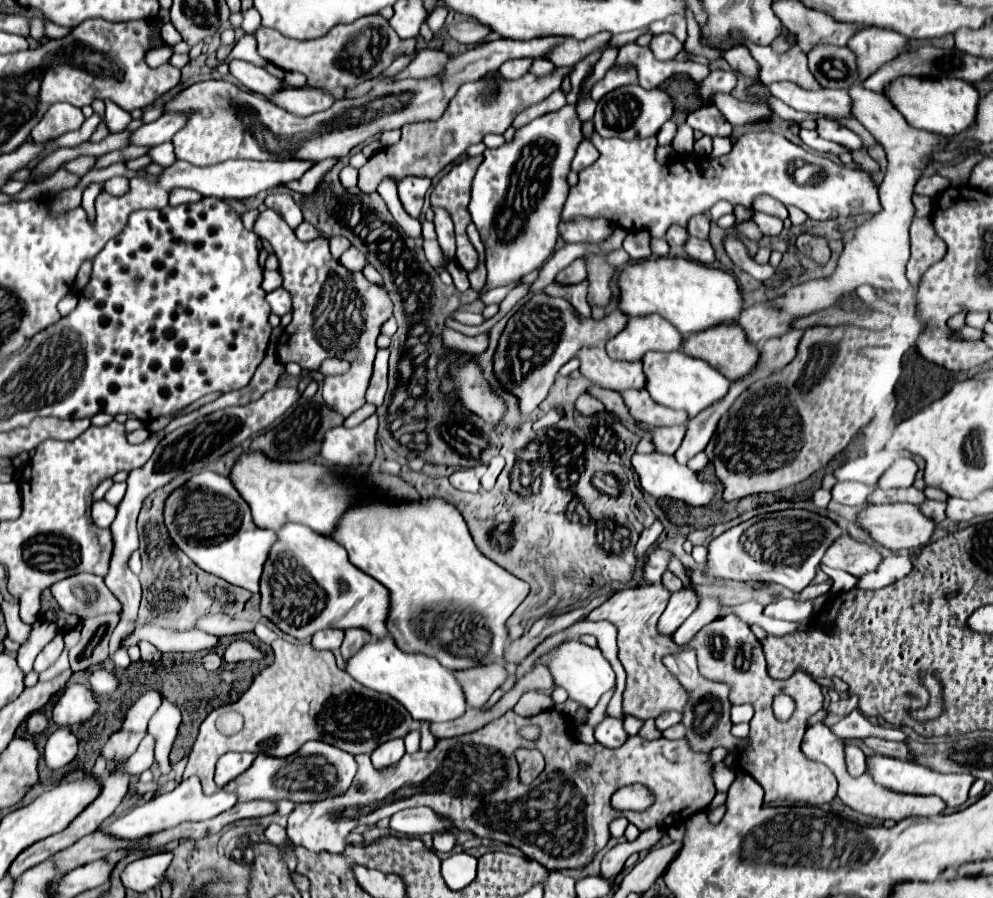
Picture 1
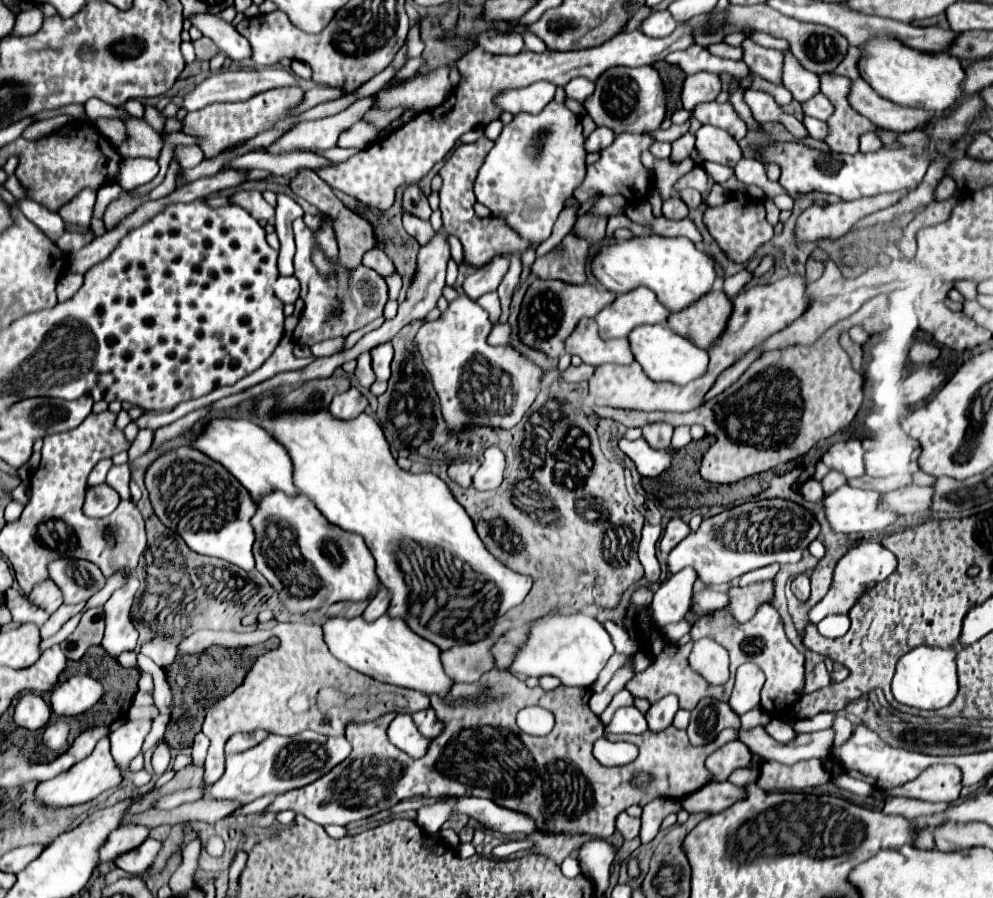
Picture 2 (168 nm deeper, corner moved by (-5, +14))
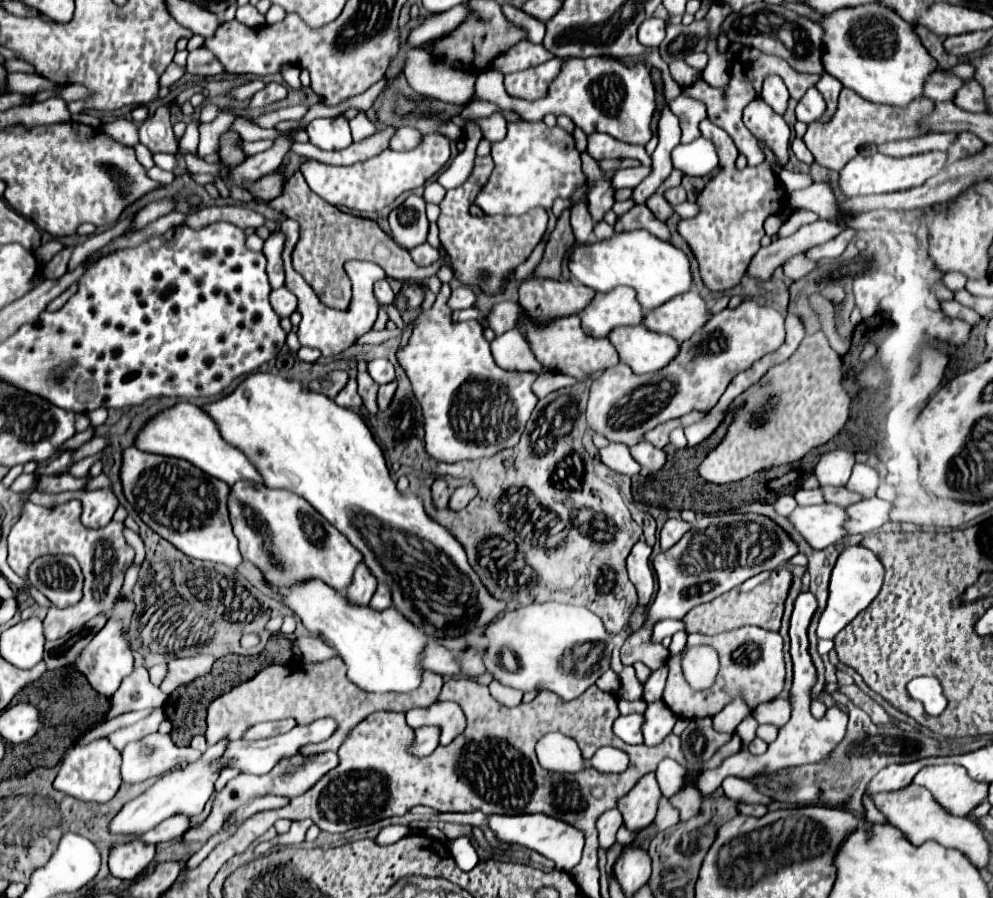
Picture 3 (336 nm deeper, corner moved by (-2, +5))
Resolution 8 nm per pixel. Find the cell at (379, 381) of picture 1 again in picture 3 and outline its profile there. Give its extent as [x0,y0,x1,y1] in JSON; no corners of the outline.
[368,359,394,385]

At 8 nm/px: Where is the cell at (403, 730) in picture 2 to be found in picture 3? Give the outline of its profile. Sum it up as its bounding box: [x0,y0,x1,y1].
[410,725,440,757]

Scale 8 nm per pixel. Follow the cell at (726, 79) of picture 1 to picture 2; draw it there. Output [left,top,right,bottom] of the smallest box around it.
[681,72,723,112]

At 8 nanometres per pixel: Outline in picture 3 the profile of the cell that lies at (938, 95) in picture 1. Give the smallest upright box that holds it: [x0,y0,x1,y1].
[818,1,938,107]

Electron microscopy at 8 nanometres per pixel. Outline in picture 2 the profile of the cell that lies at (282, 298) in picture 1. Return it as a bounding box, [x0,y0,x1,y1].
[273,276,299,304]

